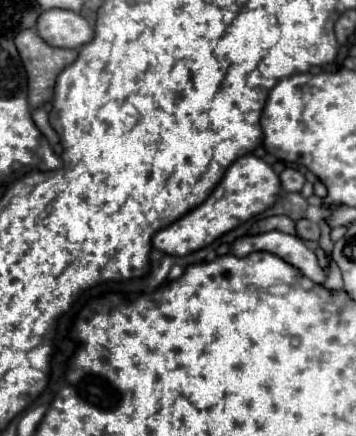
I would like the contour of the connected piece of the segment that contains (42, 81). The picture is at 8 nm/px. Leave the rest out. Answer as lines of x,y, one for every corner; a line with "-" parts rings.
22,30
16,36
16,48
20,52
20,58
26,66
26,74
28,74
28,102
32,108
42,106
44,102
52,100
54,94
54,84
56,84
56,76
78,58
78,50
64,50
64,48
54,48
46,42
42,42
42,38
38,36
36,30

